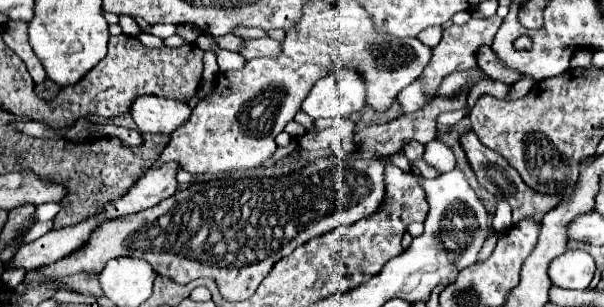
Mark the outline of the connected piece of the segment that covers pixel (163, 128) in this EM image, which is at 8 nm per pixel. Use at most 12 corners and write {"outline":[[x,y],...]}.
{"outline":[[136,98],[132,118],[142,134],[172,134],[188,122],[186,102]]}

